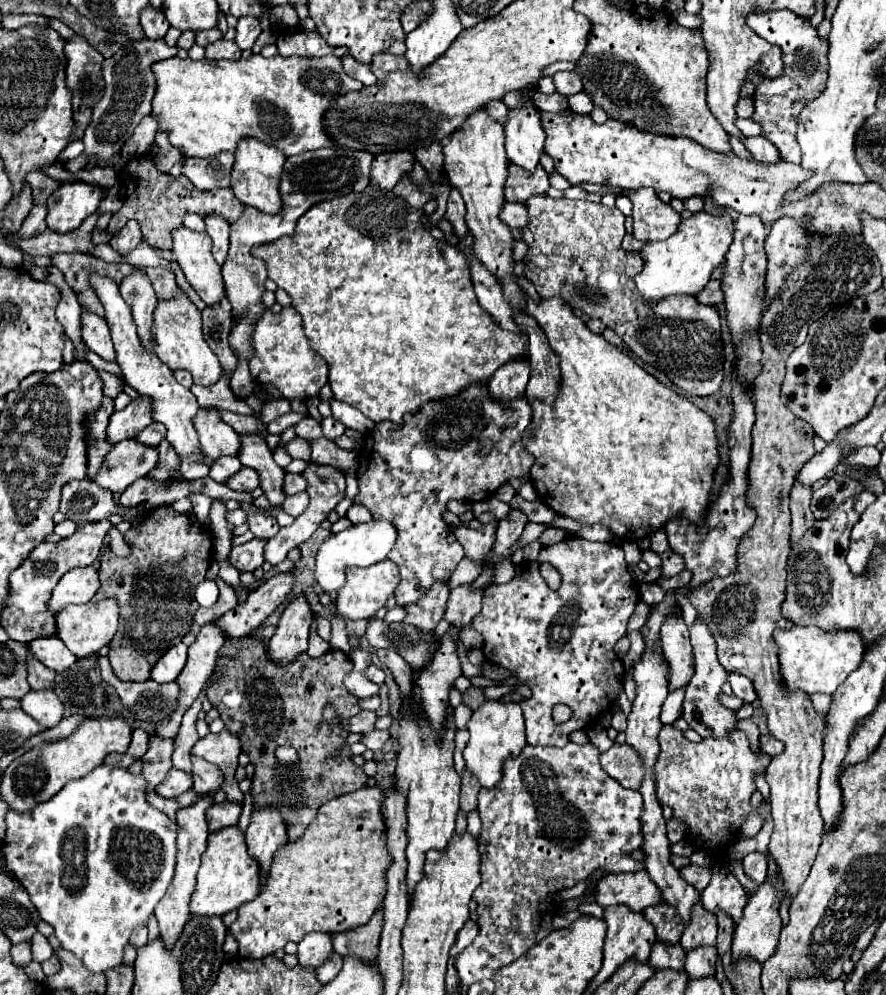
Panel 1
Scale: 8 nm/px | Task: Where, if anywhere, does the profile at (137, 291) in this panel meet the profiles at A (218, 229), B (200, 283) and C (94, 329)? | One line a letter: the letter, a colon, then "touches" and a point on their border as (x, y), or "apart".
A: apart
B: apart
C: apart

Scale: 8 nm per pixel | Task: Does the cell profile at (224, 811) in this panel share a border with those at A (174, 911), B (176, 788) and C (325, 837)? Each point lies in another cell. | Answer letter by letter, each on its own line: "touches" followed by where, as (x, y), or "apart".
A: touches (206, 818)
B: apart
C: apart

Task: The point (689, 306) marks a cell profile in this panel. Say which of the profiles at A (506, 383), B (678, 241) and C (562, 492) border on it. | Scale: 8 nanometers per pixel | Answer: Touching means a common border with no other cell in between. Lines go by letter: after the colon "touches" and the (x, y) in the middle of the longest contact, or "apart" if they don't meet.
A: apart
B: touches (658, 299)
C: touches (561, 299)

